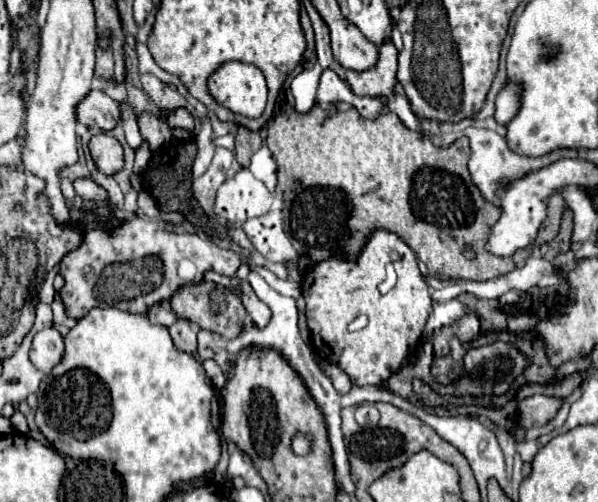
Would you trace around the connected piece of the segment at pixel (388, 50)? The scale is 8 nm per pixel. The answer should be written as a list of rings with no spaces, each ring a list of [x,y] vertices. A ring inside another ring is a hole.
[[[392,43],[380,45],[378,63],[368,71],[346,71],[346,83],[356,95],[392,97],[396,85],[398,51]]]

